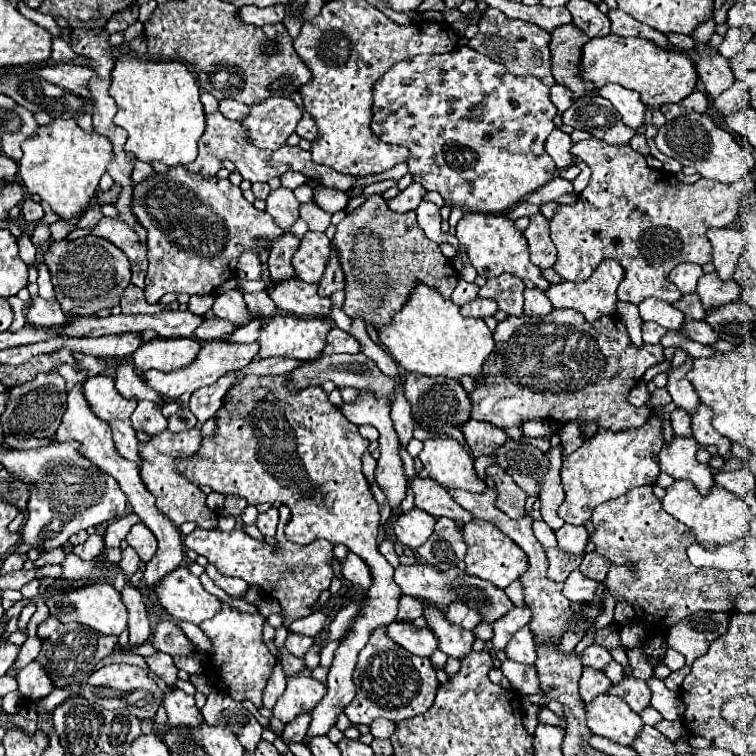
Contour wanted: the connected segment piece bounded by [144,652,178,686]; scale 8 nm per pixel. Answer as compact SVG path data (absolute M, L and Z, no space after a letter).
M156 652L156 654L152 654L152 656L144 658L144 660L146 660L146 666L148 666L158 678L162 678L168 686L174 686L178 668L174 666L172 656L166 656L166 654L162 654L162 652Z

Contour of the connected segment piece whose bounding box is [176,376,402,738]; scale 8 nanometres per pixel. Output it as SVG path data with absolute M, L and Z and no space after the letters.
M242 376L230 386L230 392L224 396L222 408L216 412L216 434L212 438L202 438L202 444L196 454L184 458L176 464L178 474L198 486L210 486L214 492L220 494L238 494L248 504L262 504L262 502L280 502L290 508L290 522L286 526L286 538L294 544L306 546L318 538L330 540L330 544L344 544L350 552L358 554L366 566L370 568L370 576L374 576L374 584L366 590L366 602L358 610L356 622L348 636L340 642L326 682L326 696L318 702L318 708L312 712L312 724L306 738L314 738L326 734L334 724L336 716L352 702L356 690L352 682L352 672L358 660L360 650L366 646L370 634L378 626L388 626L396 620L398 602L402 590L394 584L390 564L378 552L378 526L380 526L380 508L374 496L370 494L370 484L362 474L362 454L368 450L368 440L360 436L358 426L348 422L340 408L330 404L328 394L320 386L308 386L302 390L288 388L286 376Z

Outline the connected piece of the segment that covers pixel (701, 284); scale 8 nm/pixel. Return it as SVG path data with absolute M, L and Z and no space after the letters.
M716 272L704 274L698 280L698 288L696 290L698 290L700 300L702 300L702 304L704 304L706 310L716 308L716 306L724 306L724 304L740 298L738 284L734 280L730 280L730 282L720 280Z

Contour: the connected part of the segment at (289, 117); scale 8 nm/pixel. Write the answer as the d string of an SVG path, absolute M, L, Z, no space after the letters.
M270 96L252 104L250 114L240 124L246 128L250 144L262 150L276 150L286 144L300 118L302 108L298 108L290 98Z

